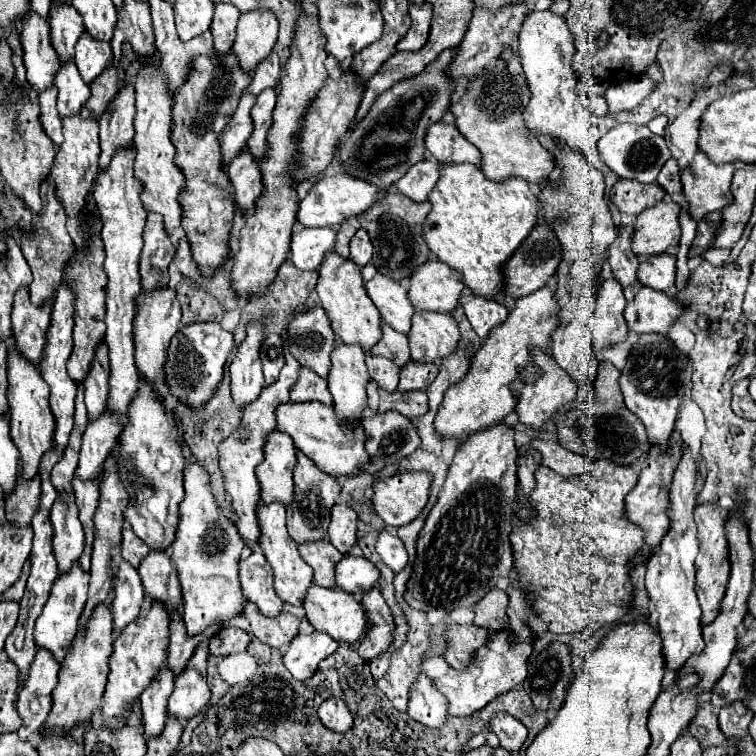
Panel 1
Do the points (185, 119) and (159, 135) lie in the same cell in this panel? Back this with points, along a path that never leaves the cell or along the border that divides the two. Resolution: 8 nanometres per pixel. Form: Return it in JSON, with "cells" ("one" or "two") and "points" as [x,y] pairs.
{"cells":"two","points":[[173,96],[171,138],[177,149],[176,163],[180,166],[180,169],[183,169],[185,175],[185,189],[179,198],[184,211]]}

